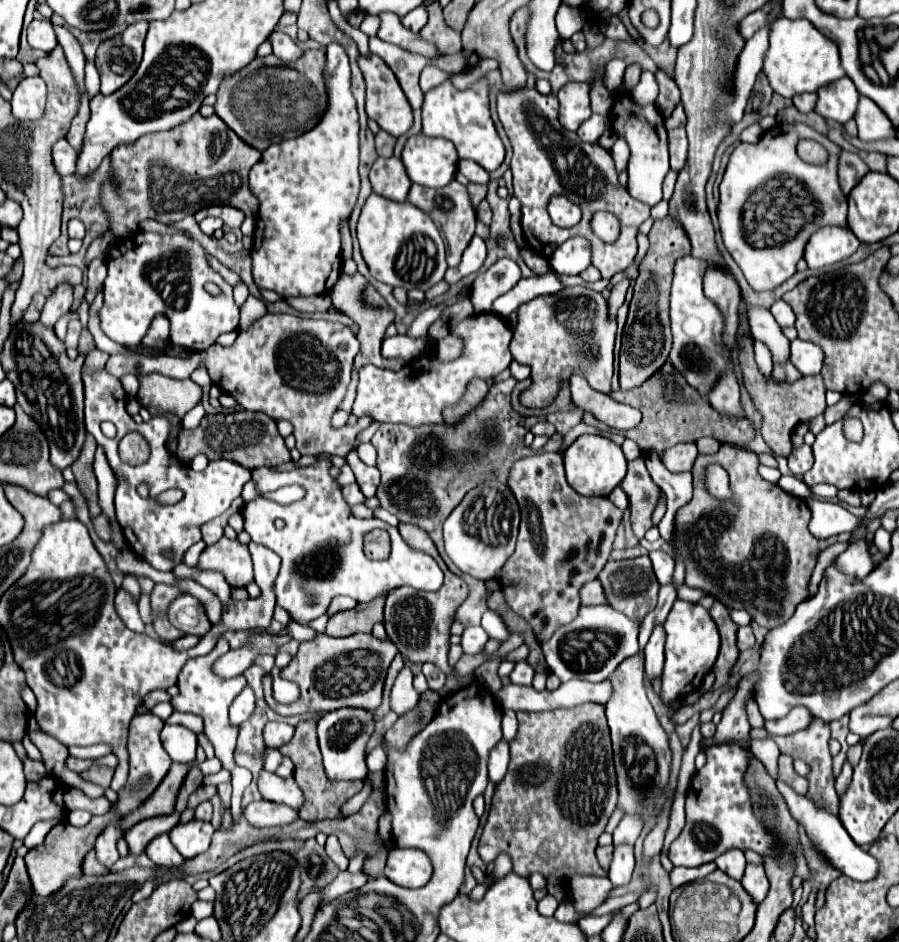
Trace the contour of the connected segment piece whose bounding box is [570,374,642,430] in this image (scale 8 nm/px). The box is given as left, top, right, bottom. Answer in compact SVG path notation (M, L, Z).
M574 374L570 380L570 392L573 403L582 410L590 412L596 420L604 422L610 428L616 430L628 430L636 426L642 418L640 410L616 402L606 394L600 394L590 388L585 378L580 378L580 374Z

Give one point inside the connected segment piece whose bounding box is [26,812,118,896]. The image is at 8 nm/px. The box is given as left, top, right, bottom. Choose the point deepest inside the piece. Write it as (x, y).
(50, 866)

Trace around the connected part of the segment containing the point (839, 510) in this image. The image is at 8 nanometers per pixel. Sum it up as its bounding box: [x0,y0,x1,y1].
[806,498,860,538]

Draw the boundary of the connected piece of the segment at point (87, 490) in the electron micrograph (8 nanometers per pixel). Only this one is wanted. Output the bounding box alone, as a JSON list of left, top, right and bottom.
[72,434,100,518]

